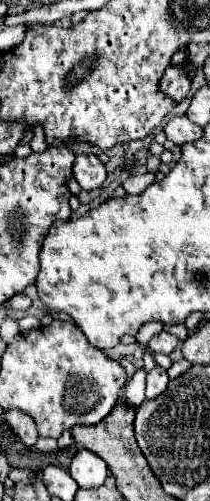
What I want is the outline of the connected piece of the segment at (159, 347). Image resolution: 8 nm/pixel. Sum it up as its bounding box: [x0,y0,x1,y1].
[148,331,178,355]

